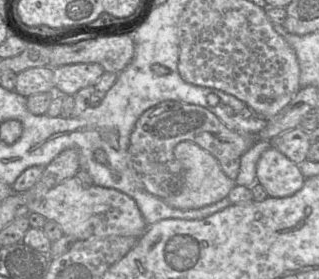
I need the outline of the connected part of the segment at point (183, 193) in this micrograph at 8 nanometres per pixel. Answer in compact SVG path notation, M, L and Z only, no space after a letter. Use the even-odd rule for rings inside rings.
M183 141L174 149L174 155L182 167L182 180L179 190L162 199L169 206L180 210L199 209L226 198L236 185L220 167L218 160L192 141Z

